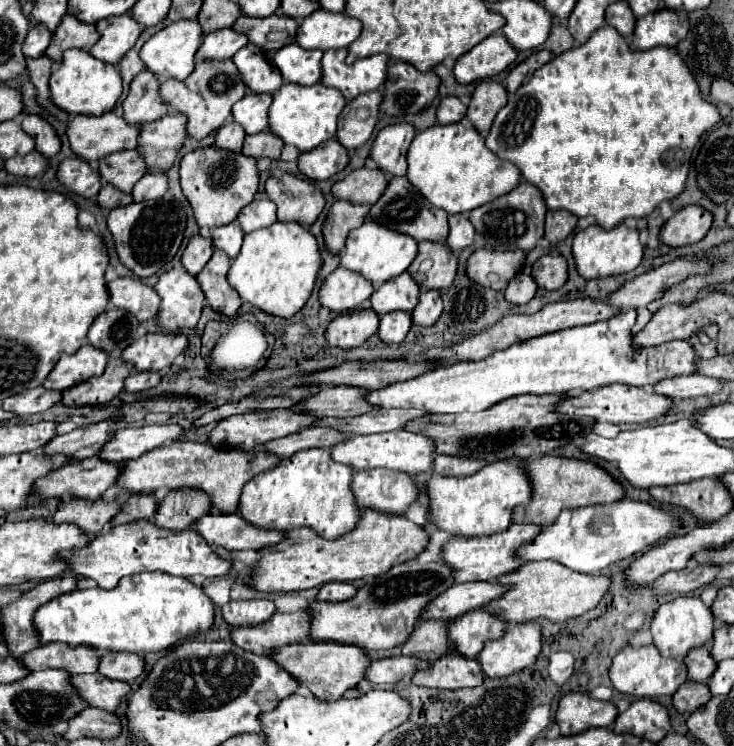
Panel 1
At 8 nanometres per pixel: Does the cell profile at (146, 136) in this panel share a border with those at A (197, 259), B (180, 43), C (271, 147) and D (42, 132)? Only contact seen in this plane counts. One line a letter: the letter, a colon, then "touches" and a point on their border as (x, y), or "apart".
A: apart
B: apart
C: apart
D: apart

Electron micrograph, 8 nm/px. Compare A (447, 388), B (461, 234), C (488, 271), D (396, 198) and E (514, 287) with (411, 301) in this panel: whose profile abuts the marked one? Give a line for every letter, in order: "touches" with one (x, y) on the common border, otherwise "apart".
A: apart
B: apart
C: apart
D: apart
E: apart

